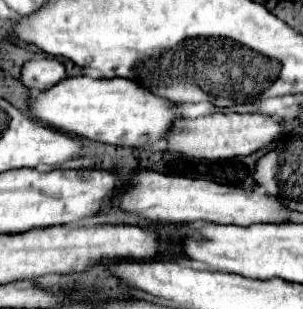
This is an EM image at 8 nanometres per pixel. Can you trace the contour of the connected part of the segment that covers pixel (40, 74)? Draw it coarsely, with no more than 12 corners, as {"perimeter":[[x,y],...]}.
{"perimeter":[[55,58],[29,60],[21,82],[29,90],[47,90],[65,76]]}

